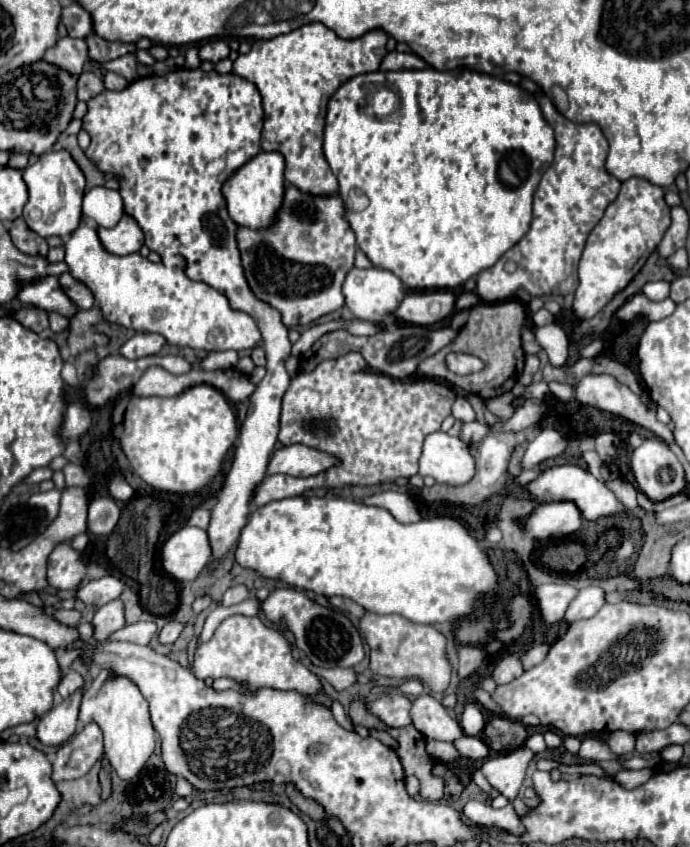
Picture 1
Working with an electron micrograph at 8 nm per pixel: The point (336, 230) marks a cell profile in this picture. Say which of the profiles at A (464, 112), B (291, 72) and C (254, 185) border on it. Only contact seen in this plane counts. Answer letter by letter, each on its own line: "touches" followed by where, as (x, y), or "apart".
A: touches (351, 229)
B: touches (310, 192)
C: touches (274, 215)

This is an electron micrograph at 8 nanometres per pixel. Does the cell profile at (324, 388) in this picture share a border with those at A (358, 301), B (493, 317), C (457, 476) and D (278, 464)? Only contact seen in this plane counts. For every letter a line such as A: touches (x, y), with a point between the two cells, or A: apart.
A: apart
B: touches (434, 379)
C: touches (422, 447)
D: touches (318, 450)

